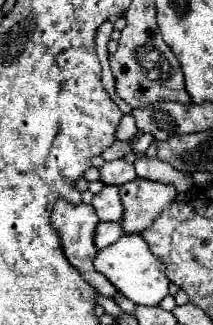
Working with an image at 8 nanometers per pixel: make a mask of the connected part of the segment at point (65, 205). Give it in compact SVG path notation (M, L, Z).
M60 199L54 209L52 209L52 227L56 227L56 233L60 235L60 245L62 245L62 251L66 255L66 259L70 261L72 267L76 267L80 271L80 275L102 295L106 297L112 297L116 293L116 287L112 287L112 283L94 269L94 257L96 257L96 247L94 247L94 229L96 229L96 223L98 223L98 217L94 213L94 207L92 205L86 205L86 203L78 203L78 205L72 205L64 199Z

